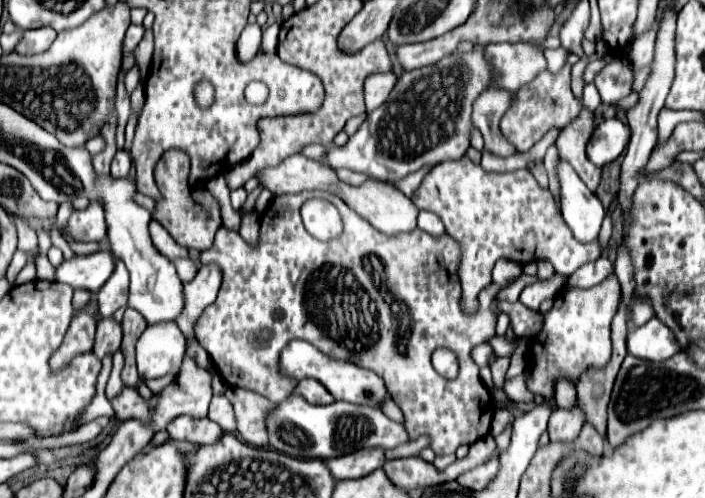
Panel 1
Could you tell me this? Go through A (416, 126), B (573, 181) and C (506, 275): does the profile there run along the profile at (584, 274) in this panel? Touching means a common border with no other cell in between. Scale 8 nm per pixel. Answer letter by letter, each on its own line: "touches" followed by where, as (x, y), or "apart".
A: apart
B: apart
C: apart

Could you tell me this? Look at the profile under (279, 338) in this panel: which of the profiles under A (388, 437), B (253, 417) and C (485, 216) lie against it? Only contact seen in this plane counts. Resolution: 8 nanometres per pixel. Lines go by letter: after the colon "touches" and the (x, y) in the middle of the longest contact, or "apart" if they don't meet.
A: touches (406, 431)
B: touches (252, 391)
C: touches (459, 279)

